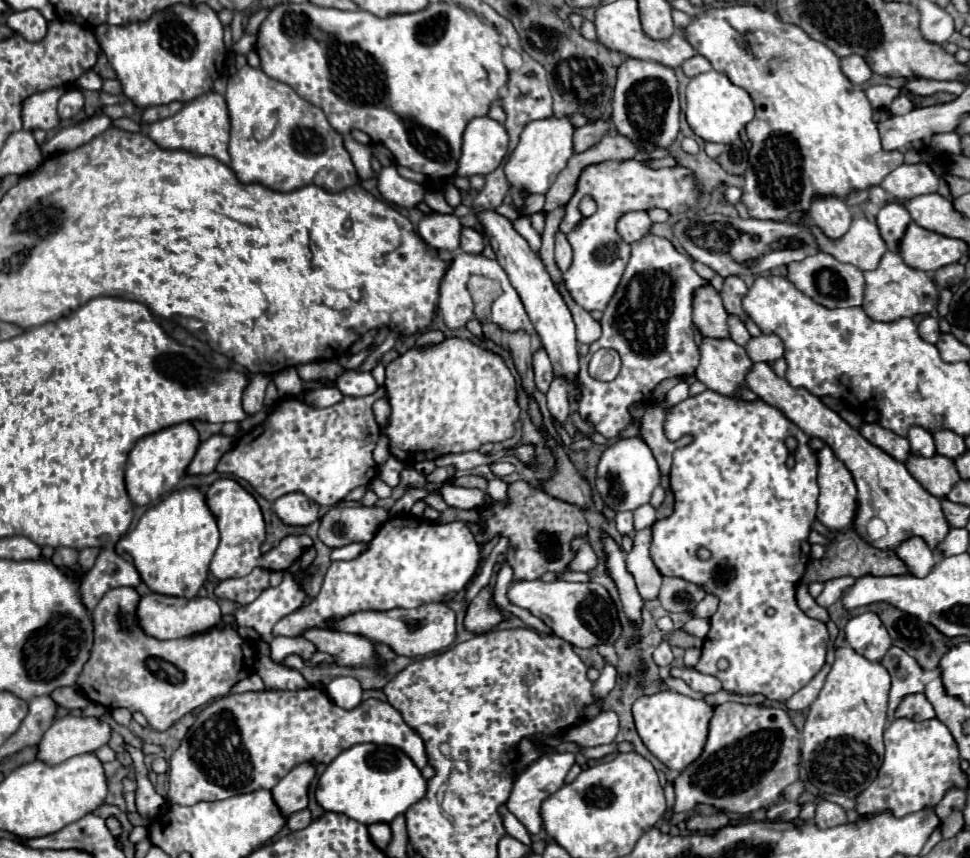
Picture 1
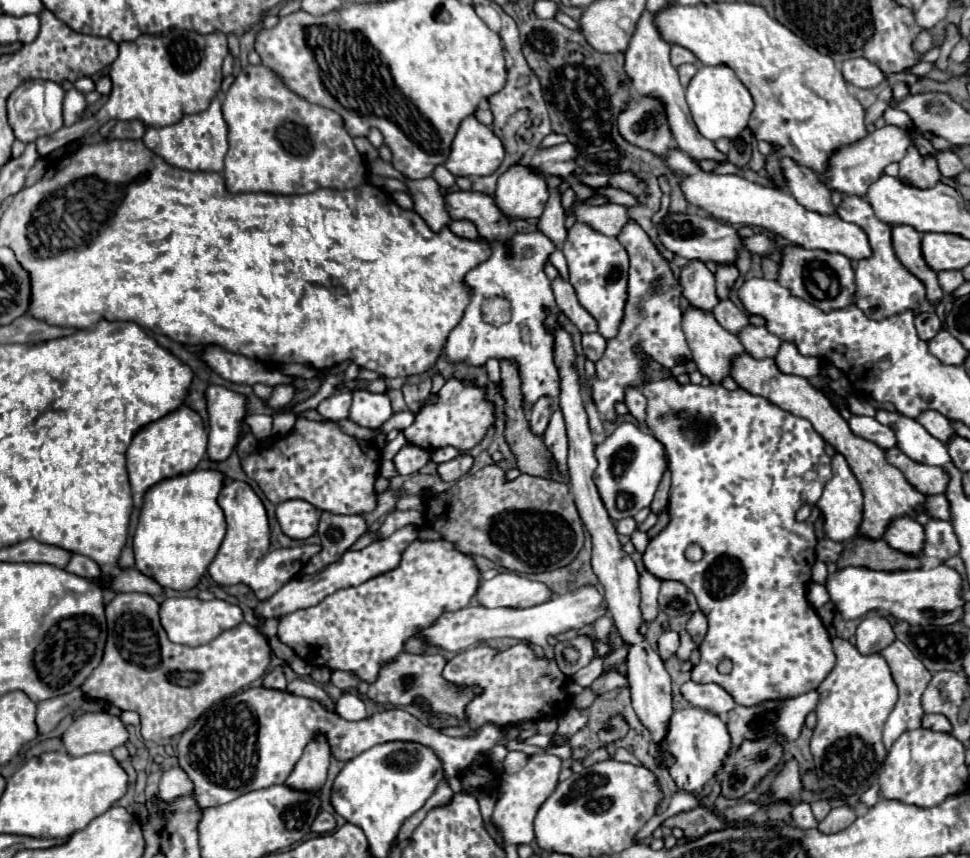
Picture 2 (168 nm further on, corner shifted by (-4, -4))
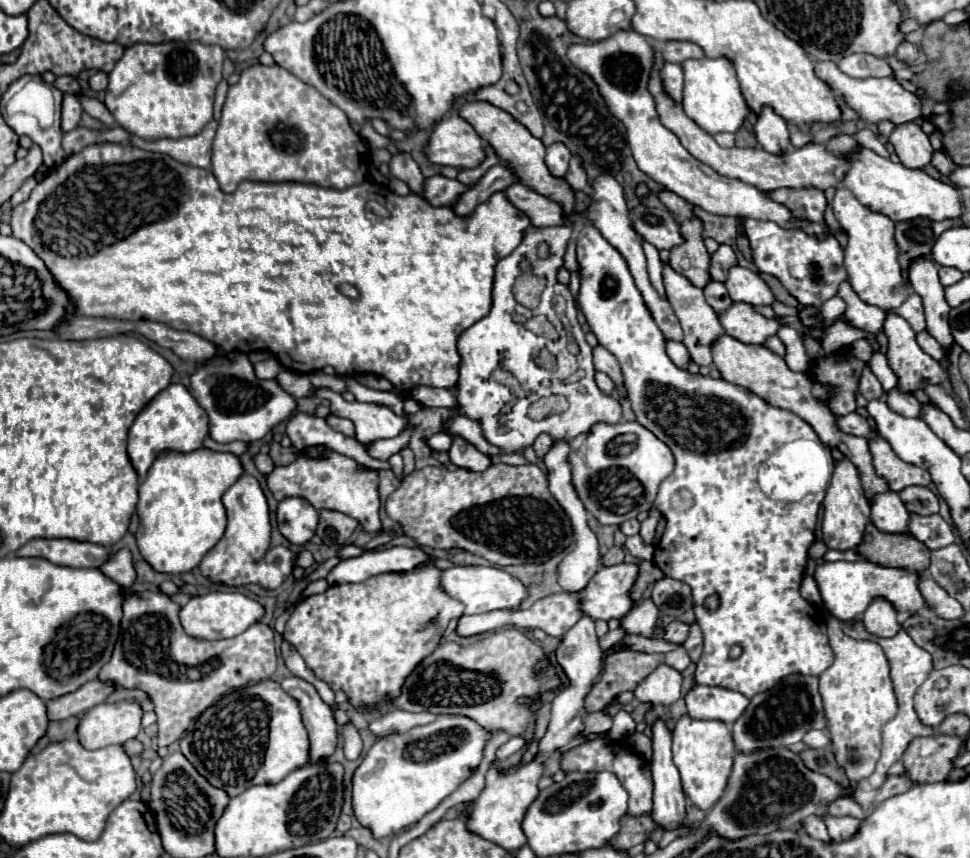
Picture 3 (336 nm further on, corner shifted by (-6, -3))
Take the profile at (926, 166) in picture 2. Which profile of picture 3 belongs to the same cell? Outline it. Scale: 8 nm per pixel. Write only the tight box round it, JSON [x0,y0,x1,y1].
[889,121,933,169]

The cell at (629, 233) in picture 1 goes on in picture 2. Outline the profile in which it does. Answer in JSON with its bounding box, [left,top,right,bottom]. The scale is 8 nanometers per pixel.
[575,202,631,236]

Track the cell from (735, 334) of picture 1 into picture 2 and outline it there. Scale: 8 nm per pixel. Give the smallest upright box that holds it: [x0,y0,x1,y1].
[713,300,749,334]

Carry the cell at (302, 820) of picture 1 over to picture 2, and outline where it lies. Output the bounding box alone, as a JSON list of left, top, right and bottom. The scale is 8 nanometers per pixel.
[311,812,335,834]

